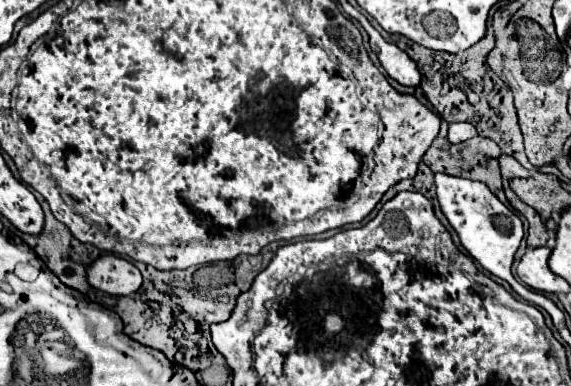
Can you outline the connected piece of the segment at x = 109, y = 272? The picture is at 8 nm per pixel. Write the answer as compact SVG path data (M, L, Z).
M104 255L88 267L88 281L108 295L132 295L140 289L142 275L130 261L118 255Z

